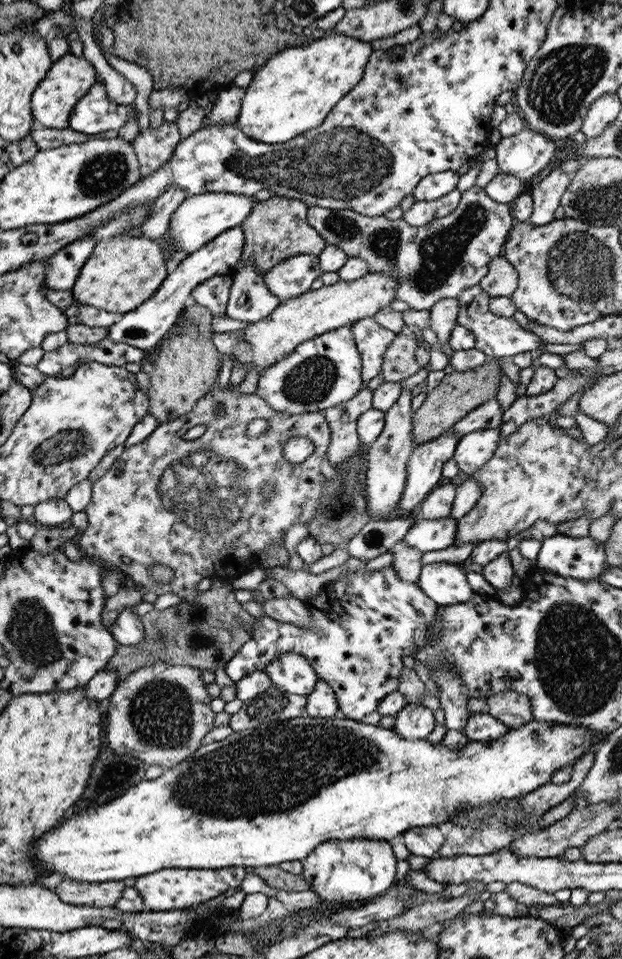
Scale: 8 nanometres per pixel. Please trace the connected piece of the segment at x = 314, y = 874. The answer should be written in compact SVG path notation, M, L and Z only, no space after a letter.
M328 840L301 860L301 873L302 878L310 883L311 892L323 901L348 903L378 898L391 892L396 880L396 862L392 843L388 840Z

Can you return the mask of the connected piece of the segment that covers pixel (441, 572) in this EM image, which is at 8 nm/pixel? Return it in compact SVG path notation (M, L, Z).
M434 562L424 565L417 584L438 606L460 604L474 596L466 569L455 563Z

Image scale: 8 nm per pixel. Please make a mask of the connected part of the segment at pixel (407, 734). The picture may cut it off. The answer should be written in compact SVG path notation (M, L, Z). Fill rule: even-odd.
M407 703L396 715L394 729L406 740L426 739L435 724L431 709L418 703Z

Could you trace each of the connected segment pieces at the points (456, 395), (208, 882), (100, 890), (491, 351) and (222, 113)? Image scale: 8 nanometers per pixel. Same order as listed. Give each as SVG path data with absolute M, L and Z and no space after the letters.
M488 360L476 368L470 370L458 371L458 374L464 374L464 376L454 376L457 373L454 370L449 374L452 378L452 384L454 388L450 395L445 395L445 385L441 383L441 386L437 386L427 393L426 399L423 404L414 412L412 418L412 436L414 446L418 444L426 443L437 439L441 434L446 433L458 420L462 420L464 416L468 415L468 412L478 408L483 402L490 400L498 392L499 379L502 373L507 373L504 370L504 366L497 360Z
M232 866L210 870L206 868L166 868L139 876L134 888L140 894L147 910L180 910L192 905L206 904L208 900L227 892L228 888L237 888L247 875L245 867Z
M62 879L54 894L66 904L114 907L124 893L124 881L84 882Z
M479 285L466 288L464 292L457 296L457 299L459 302L457 324L471 330L475 338L475 349L487 354L488 357L512 358L515 354L534 350L534 348L538 347L538 342L548 343L541 336L535 333L528 333L528 331L524 330L524 326L516 323L513 317L496 316L489 309L491 296L484 292Z
M231 84L219 91L219 96L215 101L212 111L208 112L205 120L201 124L206 128L212 123L227 125L237 124L237 118L240 112L241 102L244 98L245 88Z

